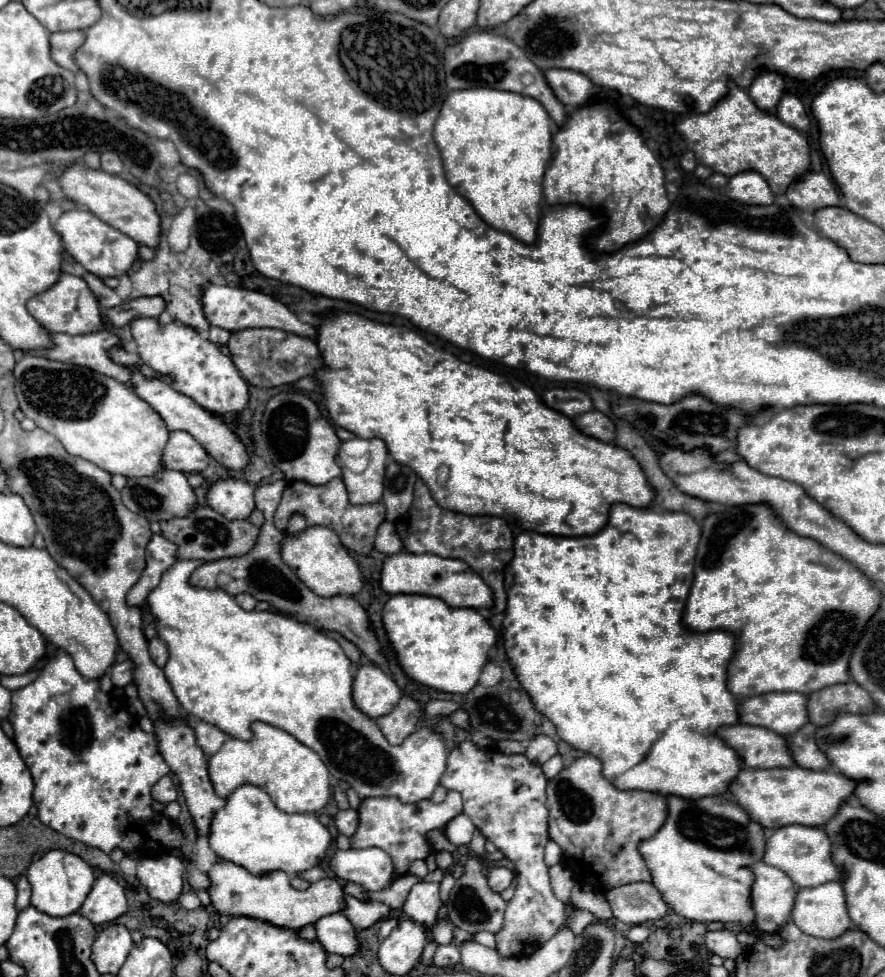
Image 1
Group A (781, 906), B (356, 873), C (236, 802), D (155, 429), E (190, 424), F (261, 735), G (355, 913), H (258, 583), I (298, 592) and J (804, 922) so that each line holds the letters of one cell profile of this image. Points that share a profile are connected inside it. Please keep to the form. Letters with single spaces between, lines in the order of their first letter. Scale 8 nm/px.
A
B
C
D
E
F
G
H I
J

